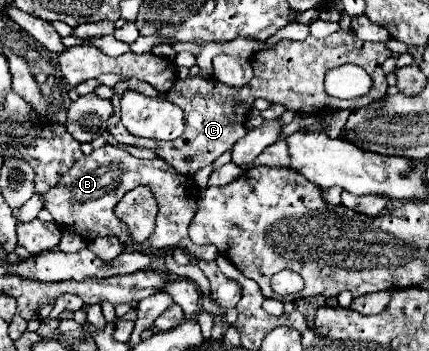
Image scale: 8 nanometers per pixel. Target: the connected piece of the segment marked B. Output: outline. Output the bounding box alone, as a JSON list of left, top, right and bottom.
[43,144,219,260]

